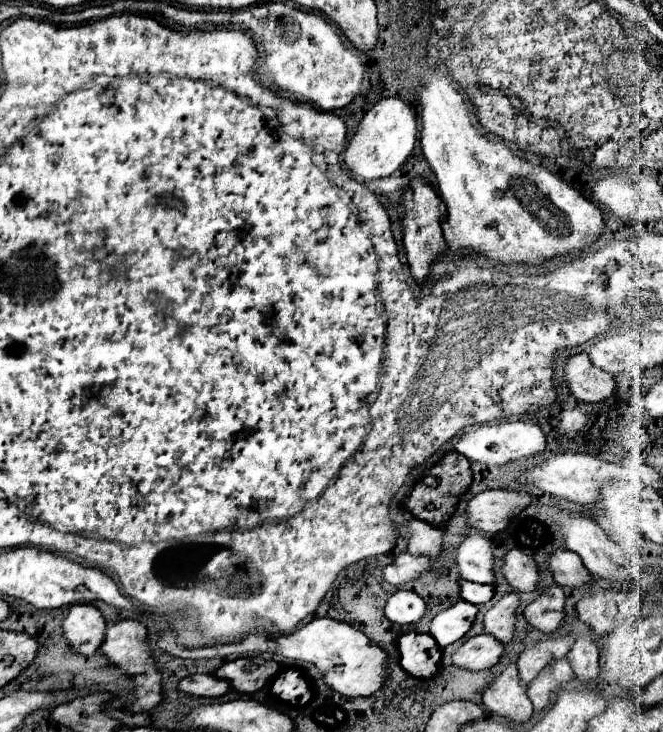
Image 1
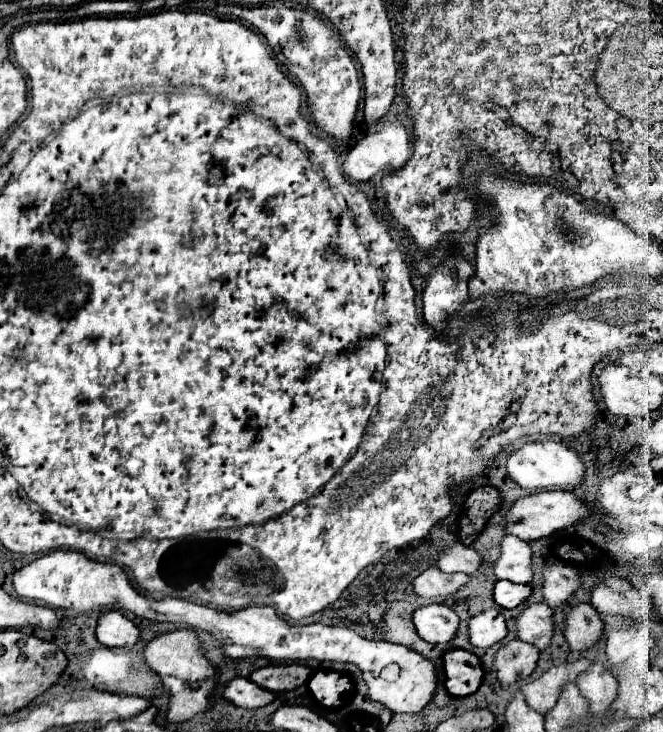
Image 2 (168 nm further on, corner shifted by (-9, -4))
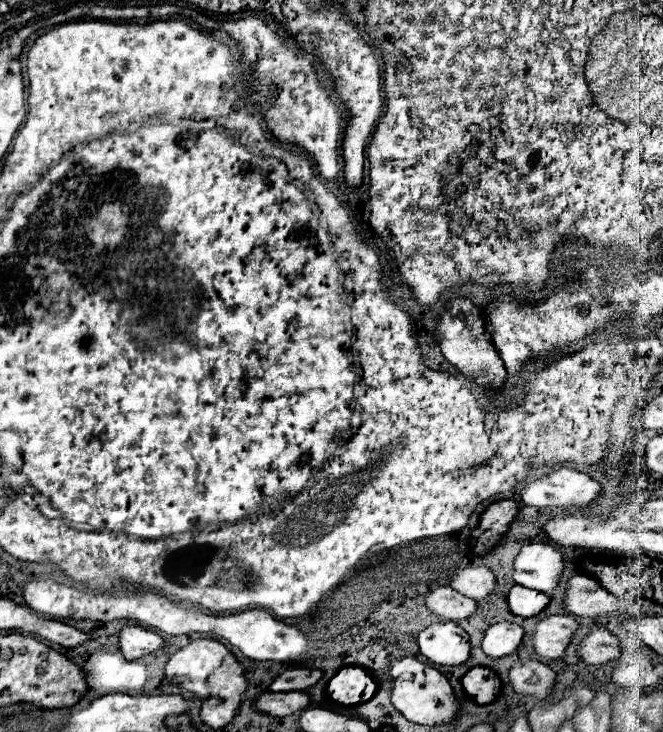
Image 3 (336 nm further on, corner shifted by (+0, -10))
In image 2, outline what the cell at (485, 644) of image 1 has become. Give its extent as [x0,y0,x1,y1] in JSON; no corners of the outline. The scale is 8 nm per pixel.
[493,641,539,685]

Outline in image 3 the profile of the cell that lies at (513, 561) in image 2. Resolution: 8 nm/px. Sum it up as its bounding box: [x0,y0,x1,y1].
[512,543,562,593]

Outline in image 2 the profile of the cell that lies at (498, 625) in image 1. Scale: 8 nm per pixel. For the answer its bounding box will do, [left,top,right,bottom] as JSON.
[517,603,555,651]

